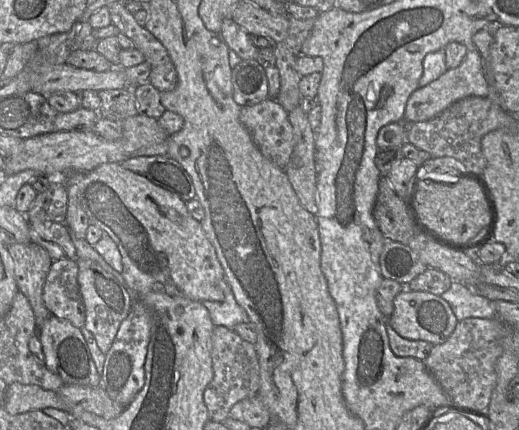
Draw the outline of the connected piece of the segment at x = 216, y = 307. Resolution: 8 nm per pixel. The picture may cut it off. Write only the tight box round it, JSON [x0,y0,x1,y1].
[204,279,250,329]

